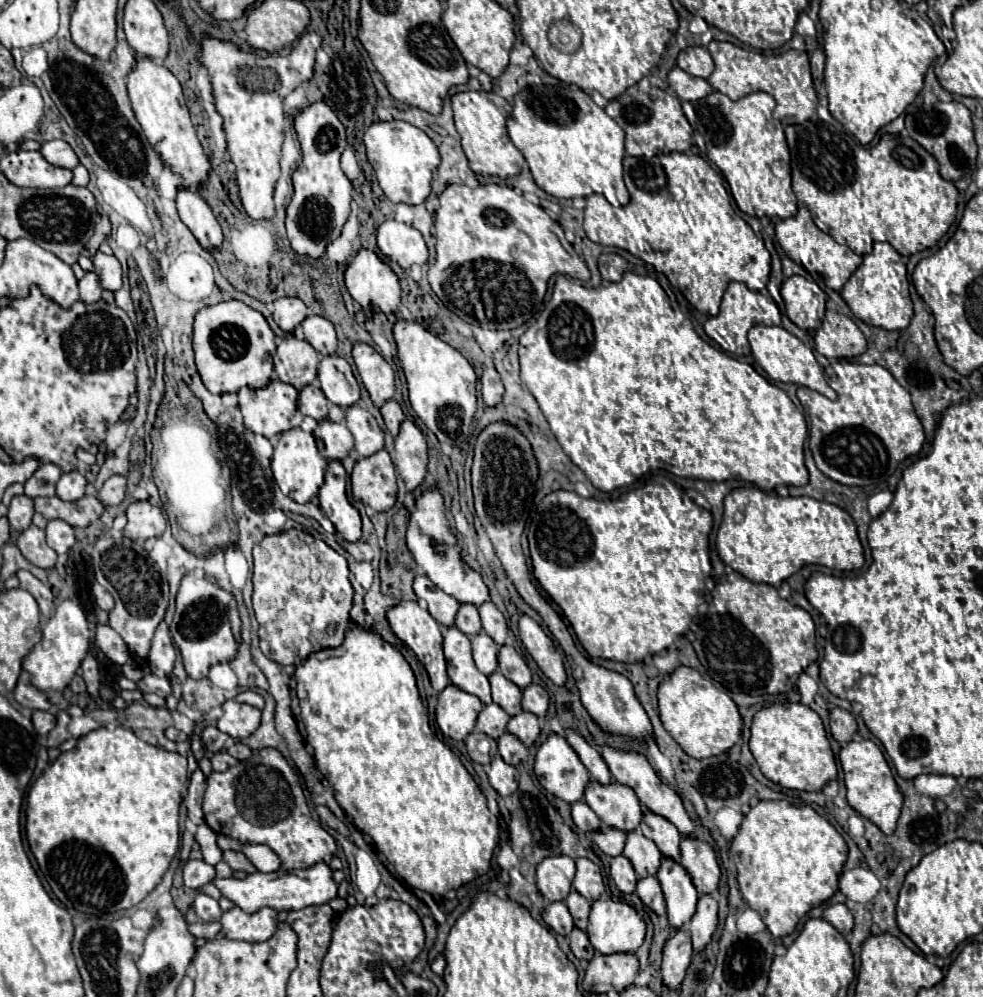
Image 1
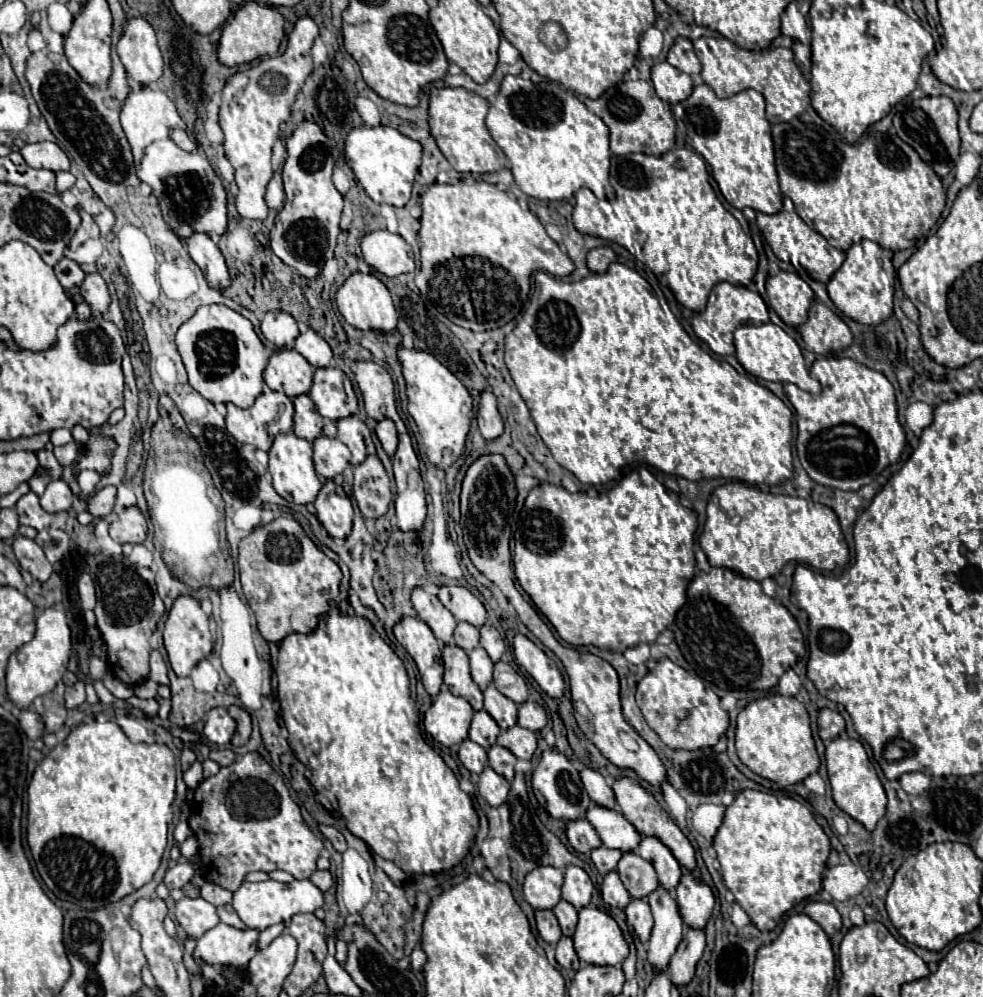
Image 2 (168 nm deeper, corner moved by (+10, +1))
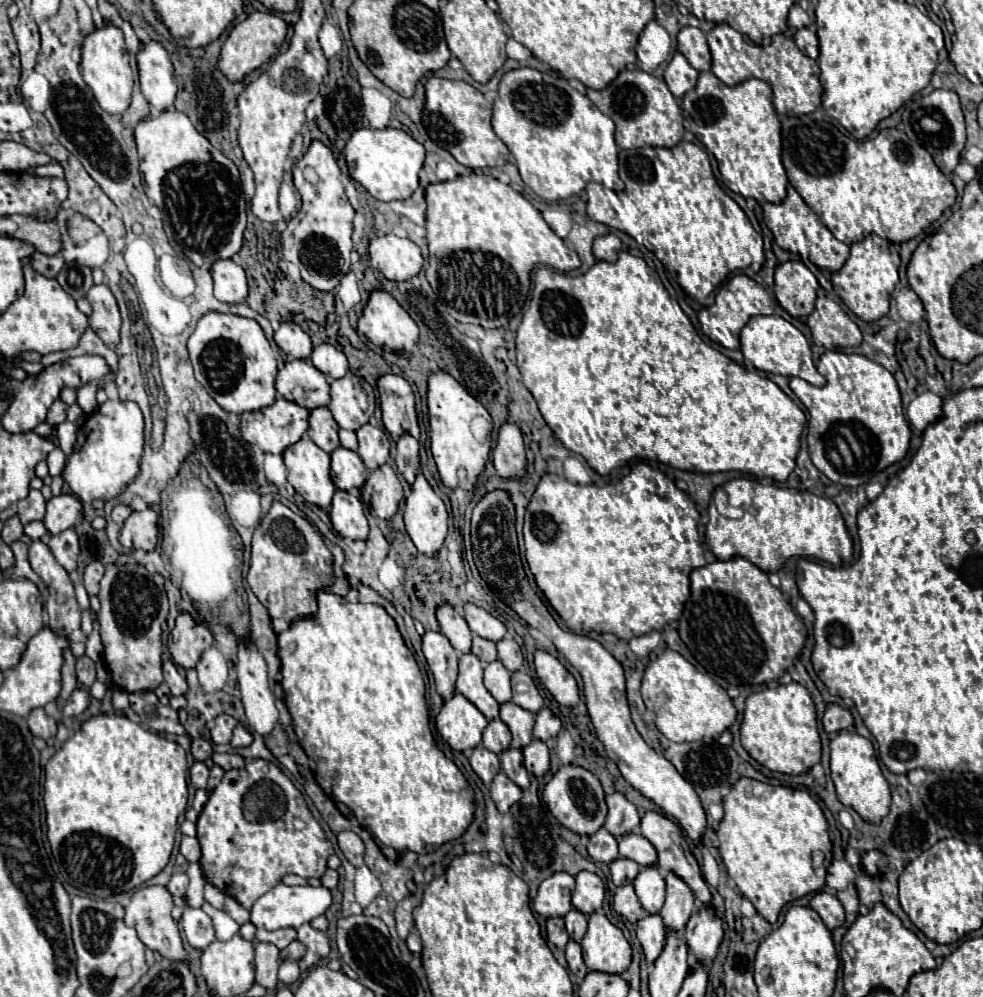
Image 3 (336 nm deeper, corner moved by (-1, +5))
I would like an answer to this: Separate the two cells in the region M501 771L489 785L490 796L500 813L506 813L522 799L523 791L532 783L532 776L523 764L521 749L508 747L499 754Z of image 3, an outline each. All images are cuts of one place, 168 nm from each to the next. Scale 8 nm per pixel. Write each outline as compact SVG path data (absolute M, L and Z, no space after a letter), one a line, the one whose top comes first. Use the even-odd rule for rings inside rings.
M508 747L507 750L501 751L499 760L501 763L501 771L504 771L512 782L520 786L522 791L531 786L533 778L523 764L521 749Z
M504 771L496 773L489 785L490 796L500 813L506 813L513 804L522 799L523 791L520 786L512 782Z

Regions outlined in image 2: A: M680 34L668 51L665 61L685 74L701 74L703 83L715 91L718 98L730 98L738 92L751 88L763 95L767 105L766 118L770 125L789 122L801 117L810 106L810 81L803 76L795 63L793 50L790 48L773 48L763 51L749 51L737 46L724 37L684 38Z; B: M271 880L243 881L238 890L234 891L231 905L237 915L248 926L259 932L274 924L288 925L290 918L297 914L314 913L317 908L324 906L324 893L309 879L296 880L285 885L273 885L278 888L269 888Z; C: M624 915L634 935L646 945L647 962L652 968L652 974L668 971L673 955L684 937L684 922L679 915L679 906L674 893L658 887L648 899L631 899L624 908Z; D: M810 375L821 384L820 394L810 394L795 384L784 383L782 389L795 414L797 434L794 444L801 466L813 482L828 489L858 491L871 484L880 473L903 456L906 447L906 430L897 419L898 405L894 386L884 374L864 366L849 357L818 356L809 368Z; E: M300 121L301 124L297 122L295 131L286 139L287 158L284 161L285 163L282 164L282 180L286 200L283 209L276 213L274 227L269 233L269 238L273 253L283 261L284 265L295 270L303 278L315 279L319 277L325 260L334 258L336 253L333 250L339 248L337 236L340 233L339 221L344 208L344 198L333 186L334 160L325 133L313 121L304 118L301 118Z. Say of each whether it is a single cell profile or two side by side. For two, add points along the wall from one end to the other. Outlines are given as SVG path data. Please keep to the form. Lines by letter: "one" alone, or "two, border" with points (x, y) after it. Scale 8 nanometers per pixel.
A: two, border (693, 38), (691, 42), (694, 53), (701, 65), (700, 73)
B: one
C: two, border (648, 899), (647, 902), (652, 915), (653, 925), (646, 944)
D: one
E: one

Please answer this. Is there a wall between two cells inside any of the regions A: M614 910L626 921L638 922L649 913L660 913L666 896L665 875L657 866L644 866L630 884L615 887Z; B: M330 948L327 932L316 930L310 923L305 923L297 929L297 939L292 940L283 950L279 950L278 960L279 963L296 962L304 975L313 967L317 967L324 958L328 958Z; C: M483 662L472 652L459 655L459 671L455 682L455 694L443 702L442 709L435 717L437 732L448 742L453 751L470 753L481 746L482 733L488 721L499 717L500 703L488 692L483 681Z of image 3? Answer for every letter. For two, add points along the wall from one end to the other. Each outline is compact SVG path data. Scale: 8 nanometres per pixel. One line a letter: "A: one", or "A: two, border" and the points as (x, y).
A: two, border (632, 883), (639, 903), (649, 912)
B: two, border (297, 939), (305, 945), (305, 952), (297, 963)
C: two, border (455, 691), (463, 694), (489, 720)

